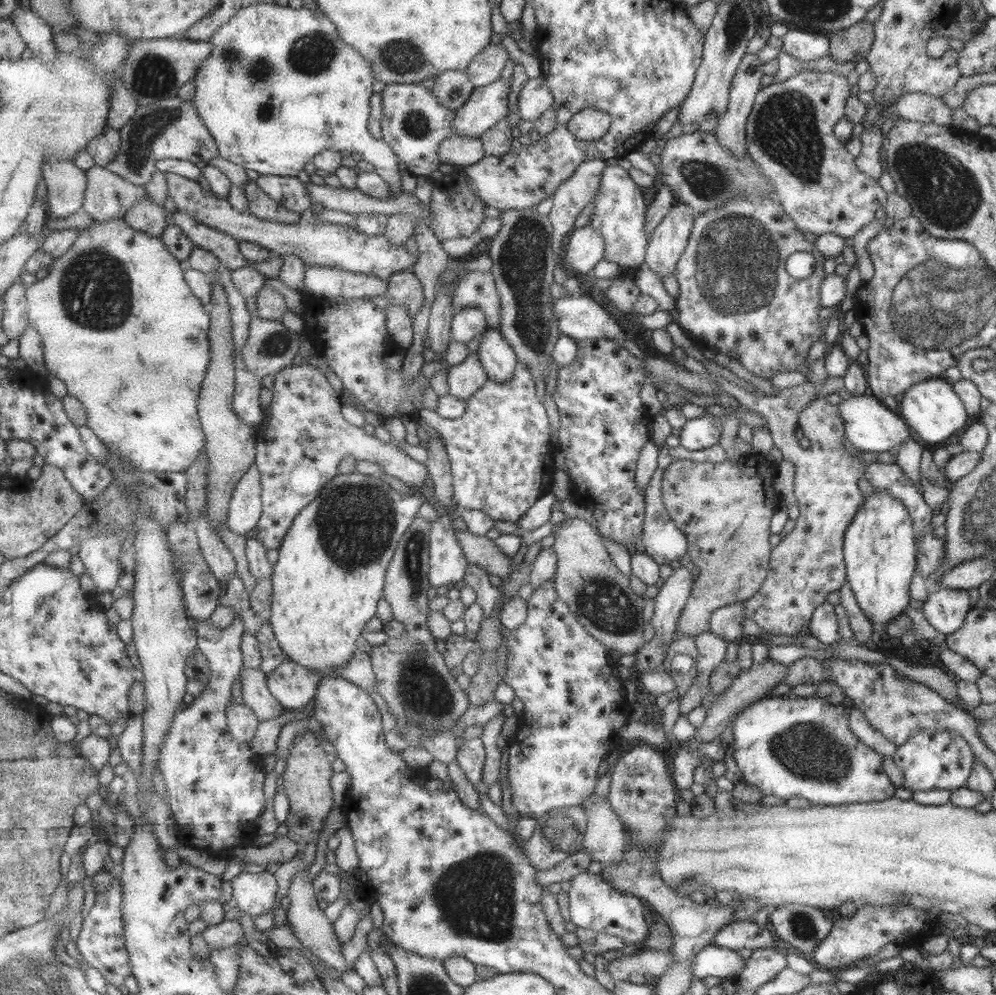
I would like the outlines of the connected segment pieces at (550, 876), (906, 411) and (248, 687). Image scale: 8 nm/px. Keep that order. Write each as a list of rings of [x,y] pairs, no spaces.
[[[581,850],[569,856],[569,858],[553,869],[539,870],[536,875],[536,880],[544,887],[551,886],[555,882],[565,882],[565,880],[571,882],[575,876],[584,874],[589,864],[589,854]]]
[[[931,378],[923,380],[918,384],[913,384],[902,396],[899,402],[899,414],[905,424],[911,428],[914,437],[922,443],[935,444],[944,442],[955,432],[963,430],[967,422],[967,412],[965,412],[961,400],[952,390],[949,380],[942,378]]]
[[[243,668],[241,672],[243,701],[263,721],[281,716],[285,707],[273,696],[269,688],[268,676],[261,669]]]

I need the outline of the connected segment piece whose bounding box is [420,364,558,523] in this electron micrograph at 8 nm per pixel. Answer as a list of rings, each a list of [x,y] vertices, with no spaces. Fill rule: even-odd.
[[[519,364],[512,380],[497,382],[489,379],[485,387],[467,402],[467,411],[458,419],[445,420],[438,411],[429,408],[420,410],[420,420],[437,430],[447,445],[452,465],[453,498],[461,510],[483,511],[494,521],[517,523],[533,504],[551,491],[558,470],[556,446],[551,442],[548,409],[537,396],[535,375],[531,368]]]

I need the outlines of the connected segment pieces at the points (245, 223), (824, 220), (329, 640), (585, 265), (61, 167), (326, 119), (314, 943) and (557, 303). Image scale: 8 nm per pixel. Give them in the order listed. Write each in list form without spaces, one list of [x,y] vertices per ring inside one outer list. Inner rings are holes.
[[[166,172],[169,195],[177,210],[190,214],[221,232],[227,233],[238,241],[253,241],[270,248],[279,255],[299,255],[306,265],[323,265],[343,269],[357,274],[377,276],[381,280],[391,280],[396,272],[413,271],[418,255],[413,255],[403,245],[396,245],[385,234],[371,236],[359,228],[347,224],[321,224],[317,222],[317,214],[309,209],[303,212],[297,224],[263,220],[253,216],[251,212],[239,212],[233,203],[225,197],[218,197],[212,190],[207,191],[196,180]]]
[[[801,71],[784,81],[761,87],[754,98],[746,121],[745,150],[765,180],[773,186],[777,201],[785,214],[801,232],[819,236],[831,232],[841,238],[851,238],[861,226],[872,220],[877,208],[885,207],[887,194],[877,180],[865,176],[857,168],[855,157],[845,150],[844,143],[833,136],[834,125],[846,116],[846,101],[854,94],[844,75],[833,71]]]
[[[359,472],[352,474],[339,474],[336,479],[328,482],[321,491],[321,494],[313,500],[308,507],[305,507],[300,515],[293,522],[293,526],[290,528],[288,535],[284,538],[284,543],[279,548],[279,558],[274,565],[273,582],[274,593],[272,598],[272,616],[270,617],[270,623],[277,640],[279,640],[285,655],[288,659],[305,668],[311,668],[313,672],[325,675],[337,676],[337,668],[345,666],[357,652],[357,640],[363,637],[364,632],[367,630],[367,622],[377,616],[377,604],[379,600],[385,596],[386,576],[388,575],[389,565],[392,563],[394,556],[396,555],[401,538],[405,535],[405,532],[409,530],[419,508],[423,506],[423,502],[432,502],[432,493],[428,493],[425,489],[415,489],[413,495],[405,496],[391,488],[389,484],[386,484],[378,476],[363,475]]]
[[[591,226],[575,228],[564,247],[563,260],[573,275],[591,273],[596,262],[603,259],[605,242]]]
[[[51,160],[43,168],[48,184],[51,217],[67,218],[84,208],[89,180],[88,172],[81,170],[73,160]]]
[[[257,1],[247,7],[241,7],[231,20],[225,24],[211,37],[213,42],[213,53],[209,59],[201,63],[201,69],[195,75],[195,84],[197,84],[197,94],[194,102],[199,110],[200,118],[213,133],[219,147],[219,154],[237,164],[252,169],[259,175],[277,175],[296,177],[301,170],[305,170],[307,163],[311,162],[320,154],[321,151],[329,148],[342,151],[344,153],[356,152],[363,156],[367,162],[372,163],[376,170],[387,183],[391,185],[391,197],[399,197],[403,186],[401,186],[401,170],[399,170],[399,155],[393,150],[392,145],[387,144],[383,139],[373,136],[369,130],[370,117],[372,114],[372,96],[373,84],[375,84],[376,74],[372,68],[371,62],[357,52],[350,44],[347,44],[340,33],[335,28],[336,24],[320,8],[309,9],[301,6],[299,9],[291,6],[280,6],[276,3],[264,3]]]
[[[302,868],[300,872],[295,874],[288,896],[291,903],[288,906],[287,919],[300,943],[310,949],[311,953],[316,955],[321,962],[335,967],[341,973],[353,970],[354,967],[347,962],[347,958],[343,955],[343,943],[341,944],[340,939],[337,937],[334,923],[329,922],[329,918],[325,916],[325,910],[319,907],[319,898],[315,892],[314,882],[311,881],[311,876],[309,876],[309,868]]]
[[[580,292],[553,301],[560,330],[576,341],[605,338],[617,343],[626,340],[621,326],[591,296]]]

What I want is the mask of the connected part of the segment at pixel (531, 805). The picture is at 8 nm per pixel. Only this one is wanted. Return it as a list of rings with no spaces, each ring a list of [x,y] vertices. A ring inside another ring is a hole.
[[[549,579],[549,582],[543,583],[539,588],[535,589],[532,598],[528,601],[528,617],[521,627],[512,630],[511,638],[509,638],[509,658],[507,658],[507,672],[504,676],[504,682],[513,688],[515,695],[524,703],[525,728],[529,728],[529,732],[525,734],[517,734],[513,736],[515,740],[511,741],[509,754],[509,784],[512,794],[512,805],[519,813],[519,818],[535,818],[541,819],[545,814],[557,809],[563,809],[573,806],[583,806],[585,800],[592,795],[597,784],[597,768],[603,760],[603,756],[607,752],[611,753],[613,748],[619,748],[619,728],[623,727],[627,718],[630,718],[629,711],[632,709],[627,704],[625,696],[623,696],[623,684],[621,680],[613,674],[613,668],[609,664],[607,658],[607,650],[601,646],[598,641],[586,628],[577,620],[570,607],[560,598],[557,592],[555,579]]]

